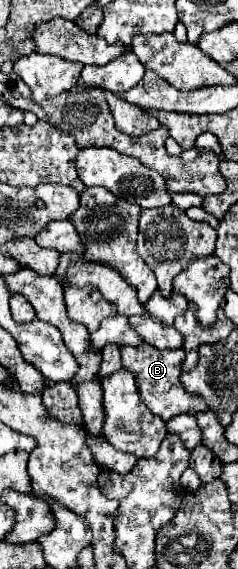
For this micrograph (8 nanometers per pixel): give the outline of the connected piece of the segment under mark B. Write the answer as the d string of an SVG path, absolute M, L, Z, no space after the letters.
M142 343L138 347L130 347L130 345L122 347L124 367L130 369L130 371L134 371L142 401L162 421L170 421L172 417L176 417L180 413L196 413L196 411L202 413L202 411L210 409L206 405L204 397L186 393L182 381L180 381L180 373L182 371L178 369L178 365L182 365L182 357L186 357L182 353L182 349L170 349L170 351L168 349L156 349L154 345L148 345L148 343Z

